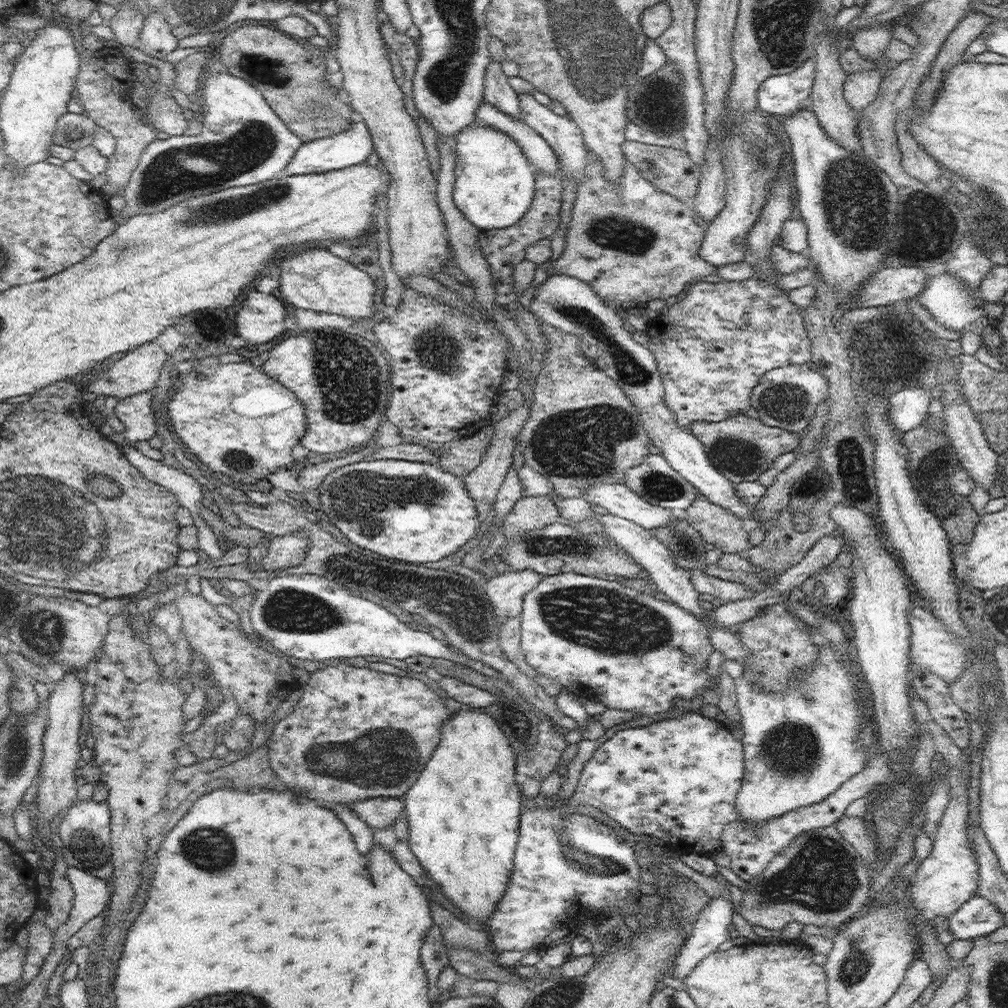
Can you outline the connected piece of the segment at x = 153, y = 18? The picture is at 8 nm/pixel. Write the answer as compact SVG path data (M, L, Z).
M150 11L145 16L136 48L146 55L158 59L165 59L170 52L178 48L178 39L174 36L162 13Z

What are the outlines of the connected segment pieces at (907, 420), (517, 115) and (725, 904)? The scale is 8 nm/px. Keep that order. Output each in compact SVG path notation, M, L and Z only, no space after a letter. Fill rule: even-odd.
M920 386L902 388L900 392L894 392L889 396L888 420L902 433L922 425L922 420L929 415L928 405L935 396L931 390Z
M492 60L485 75L484 102L497 107L508 117L524 122L518 96L508 84L508 76L502 71L501 64Z
M711 898L698 914L696 922L690 928L690 934L676 955L676 961L672 965L673 978L684 981L702 959L730 939L728 925L732 923L733 913L732 898Z

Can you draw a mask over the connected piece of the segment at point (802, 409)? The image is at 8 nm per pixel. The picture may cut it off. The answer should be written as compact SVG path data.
M807 363L788 365L769 370L758 381L751 394L751 407L758 412L764 424L784 428L801 436L809 427L816 406L826 399L828 379Z

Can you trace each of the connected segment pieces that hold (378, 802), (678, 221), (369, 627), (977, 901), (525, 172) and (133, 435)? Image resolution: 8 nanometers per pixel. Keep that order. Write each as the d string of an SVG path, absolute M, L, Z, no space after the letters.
M378 796L360 801L352 801L346 805L370 828L389 828L394 826L396 819L405 813L405 804L402 799L389 796Z
M588 150L592 157L590 166L586 166L585 176L578 185L572 219L565 233L565 248L556 261L546 261L544 266L548 273L566 274L588 282L594 292L604 298L610 307L625 312L630 308L646 307L655 298L667 299L682 295L700 276L717 274L718 267L708 264L700 256L700 247L704 238L704 229L694 221L696 215L692 203L676 199L660 191L646 178L640 176L639 170L626 159L626 168L620 185L610 185L603 176L604 166L600 158Z
M299 572L269 579L268 588L255 594L249 616L252 628L266 643L296 659L330 661L330 659L341 658L344 661L356 656L382 656L384 659L391 658L406 662L409 656L417 654L432 656L433 659L442 658L448 652L446 642L438 640L431 633L413 630L384 606L354 594L334 578L322 578L314 574Z
M976 894L950 916L949 925L954 940L966 940L987 936L1006 925L1006 920L994 902Z
M475 120L456 137L453 201L473 229L500 229L516 224L534 197L535 168L510 135Z
M156 391L140 392L118 400L115 411L124 425L126 442L150 440L156 434L156 418L150 400L156 400Z

